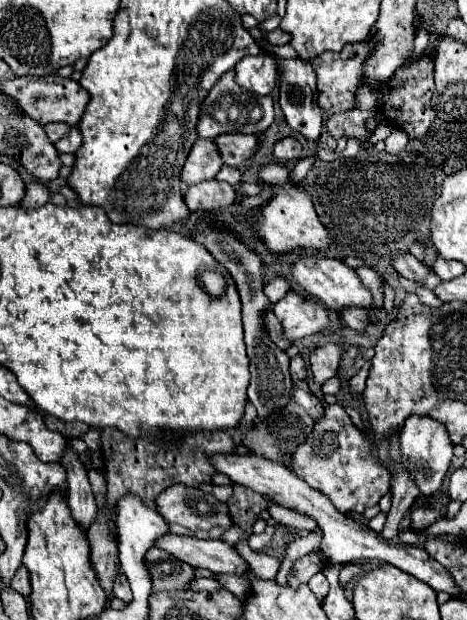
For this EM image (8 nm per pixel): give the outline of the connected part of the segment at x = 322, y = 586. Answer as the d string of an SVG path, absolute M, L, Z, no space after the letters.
M317 573L315 577L311 577L309 589L315 593L315 597L317 597L319 601L323 601L323 599L327 597L327 591L329 591L329 583L327 583L325 575L323 575L323 573Z

